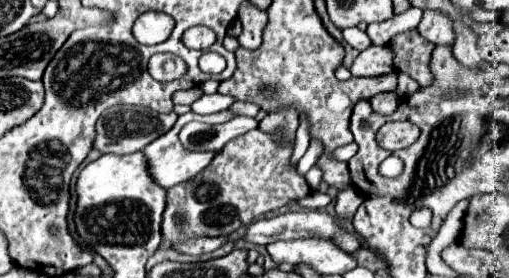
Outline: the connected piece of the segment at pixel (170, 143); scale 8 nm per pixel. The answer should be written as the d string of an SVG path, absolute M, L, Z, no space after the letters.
M189 111L189 113L185 113L185 115L179 115L177 123L173 125L173 129L171 129L169 133L161 135L157 141L153 141L151 145L147 145L147 147L143 149L143 153L145 153L147 161L149 161L149 171L153 173L155 181L157 181L161 187L165 187L165 189L169 189L169 187L173 187L173 185L181 185L181 183L185 183L185 181L191 181L197 173L201 173L201 169L205 169L205 167L211 163L213 157L217 157L217 151L215 151L215 153L187 151L187 149L179 143L179 137L177 137L177 135L179 135L179 131L181 131L181 127L183 127L185 123L189 123L189 121L201 121L201 123L209 123L209 125L219 125L219 123L225 123L225 121L233 119L233 117L235 117L235 115L233 115L231 111L219 111L219 113L213 113L213 115L197 115L197 113Z

